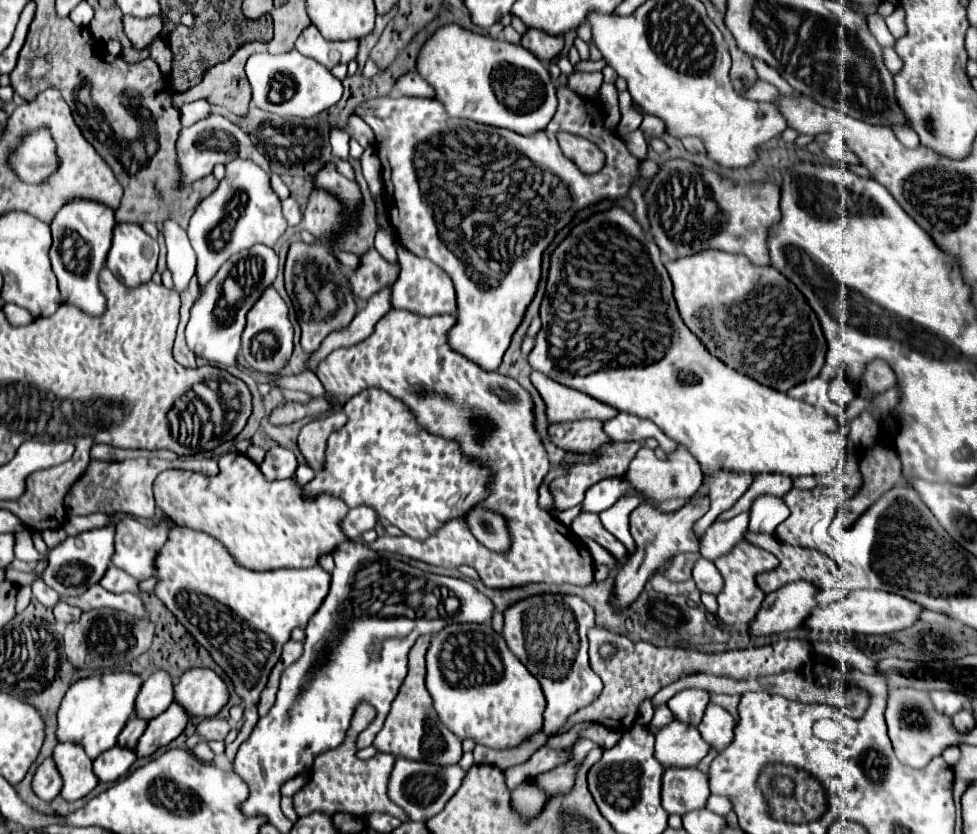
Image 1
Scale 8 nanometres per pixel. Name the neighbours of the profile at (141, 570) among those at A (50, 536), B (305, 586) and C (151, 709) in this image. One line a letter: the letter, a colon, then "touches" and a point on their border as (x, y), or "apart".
A: apart
B: touches (160, 550)
C: apart

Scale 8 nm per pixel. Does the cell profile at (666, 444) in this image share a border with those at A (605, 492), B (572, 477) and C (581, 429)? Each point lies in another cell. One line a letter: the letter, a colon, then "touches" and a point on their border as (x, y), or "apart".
A: apart
B: touches (627, 440)
C: touches (604, 432)

